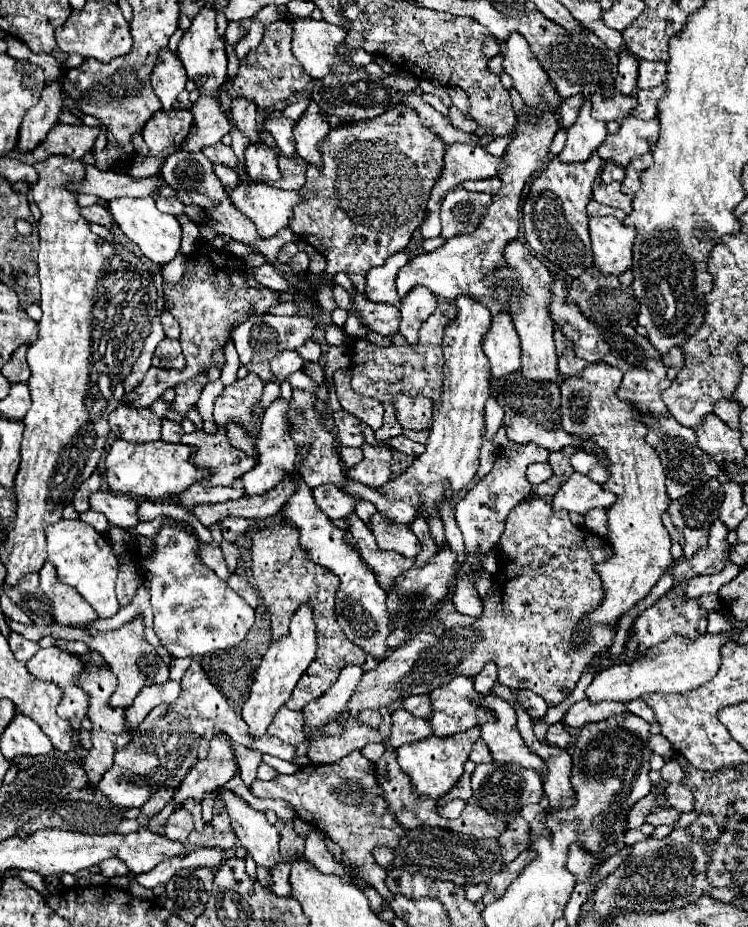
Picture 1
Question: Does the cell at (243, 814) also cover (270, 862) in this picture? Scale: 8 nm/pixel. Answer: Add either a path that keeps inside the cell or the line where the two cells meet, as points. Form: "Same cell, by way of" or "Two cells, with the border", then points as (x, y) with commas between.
Same cell, by way of (271, 857)

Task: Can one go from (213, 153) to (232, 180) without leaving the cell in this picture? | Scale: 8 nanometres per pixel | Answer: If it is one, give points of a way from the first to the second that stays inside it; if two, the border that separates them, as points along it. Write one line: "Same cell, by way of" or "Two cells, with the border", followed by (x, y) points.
Two cells, with the border (213, 164), (222, 164), (224, 166), (228, 166), (228, 168), (232, 168), (232, 170), (235, 170)

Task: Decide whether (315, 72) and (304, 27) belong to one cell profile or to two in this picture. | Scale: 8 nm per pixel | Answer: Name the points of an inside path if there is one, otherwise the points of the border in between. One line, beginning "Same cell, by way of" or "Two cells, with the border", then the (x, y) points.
Same cell, by way of (308, 50)

